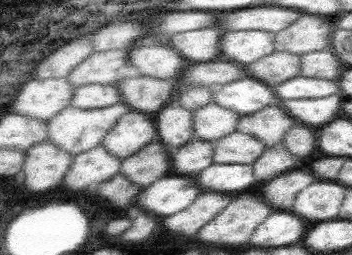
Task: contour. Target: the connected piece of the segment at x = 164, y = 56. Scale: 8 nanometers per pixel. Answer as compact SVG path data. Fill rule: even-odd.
M140 46L128 50L128 64L138 69L140 76L170 80L181 76L186 59L174 49L164 46Z

